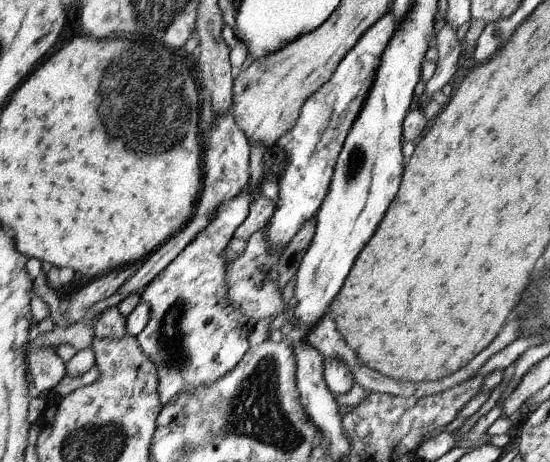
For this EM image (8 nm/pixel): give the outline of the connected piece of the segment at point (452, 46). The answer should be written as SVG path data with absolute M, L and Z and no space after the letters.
M447 22L436 34L436 50L439 54L436 70L430 80L426 81L425 91L432 95L440 92L458 70L458 60L462 56L464 43L456 37L457 29Z

